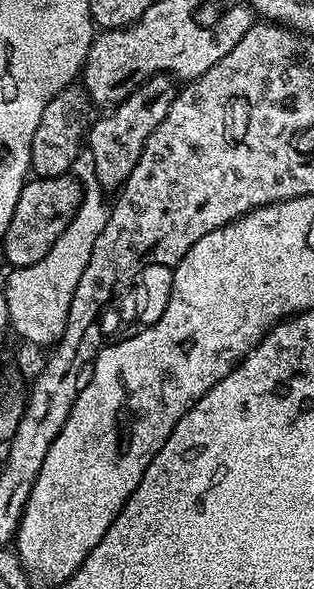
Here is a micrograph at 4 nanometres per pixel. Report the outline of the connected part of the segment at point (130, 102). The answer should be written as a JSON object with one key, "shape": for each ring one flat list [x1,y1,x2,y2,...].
{"shape":[[156,74,146,80,135,92,131,92,122,102,112,107,93,127,87,130,87,157,93,162,93,170,97,173,97,183,102,191,116,191,125,185,127,176,131,176,131,168,139,164,139,156,143,152,143,144,159,124,163,124,163,116,171,108,179,86,168,74]]}

